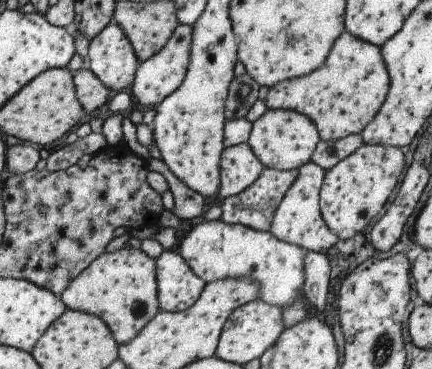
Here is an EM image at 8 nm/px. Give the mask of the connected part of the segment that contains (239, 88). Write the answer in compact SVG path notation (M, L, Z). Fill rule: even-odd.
M248 73L235 77L225 103L226 120L245 118L249 109L258 100L259 88L260 85L255 83Z

